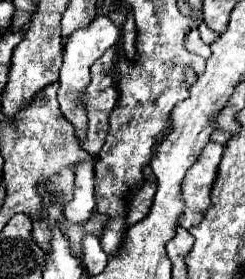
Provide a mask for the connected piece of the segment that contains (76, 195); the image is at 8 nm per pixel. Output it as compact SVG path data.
M83 160L71 166L75 174L75 188L73 188L71 202L65 206L65 218L71 224L81 224L81 222L85 224L93 212L93 206L95 206L93 164L95 160Z

